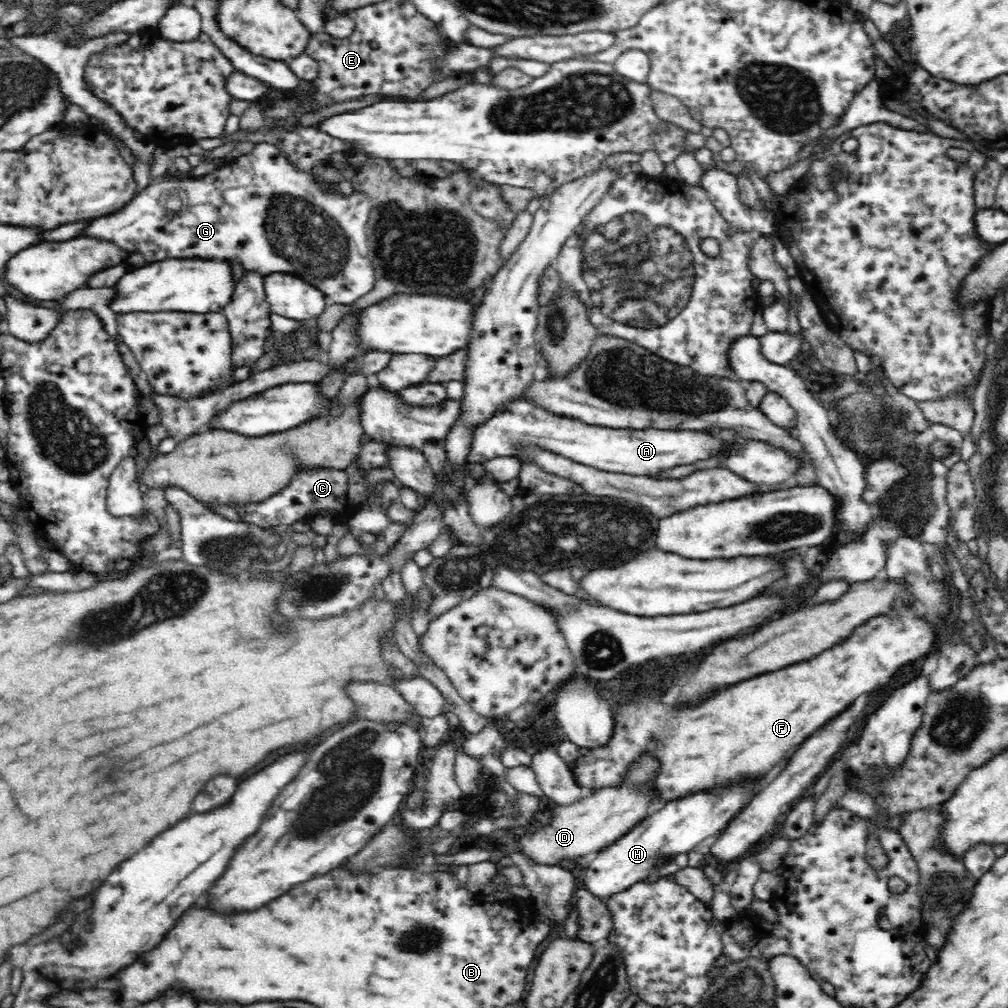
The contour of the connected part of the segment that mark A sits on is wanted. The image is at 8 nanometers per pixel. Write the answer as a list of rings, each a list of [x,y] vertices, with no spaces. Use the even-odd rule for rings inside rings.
[[[512,397],[502,403],[501,411],[476,423],[469,432],[471,441],[465,462],[477,469],[496,456],[518,457],[526,448],[539,448],[601,471],[656,478],[656,474],[662,470],[694,464],[697,460],[707,459],[723,450],[723,444],[717,437],[703,434],[700,430],[610,428],[606,425],[586,424],[532,406],[520,397]]]

